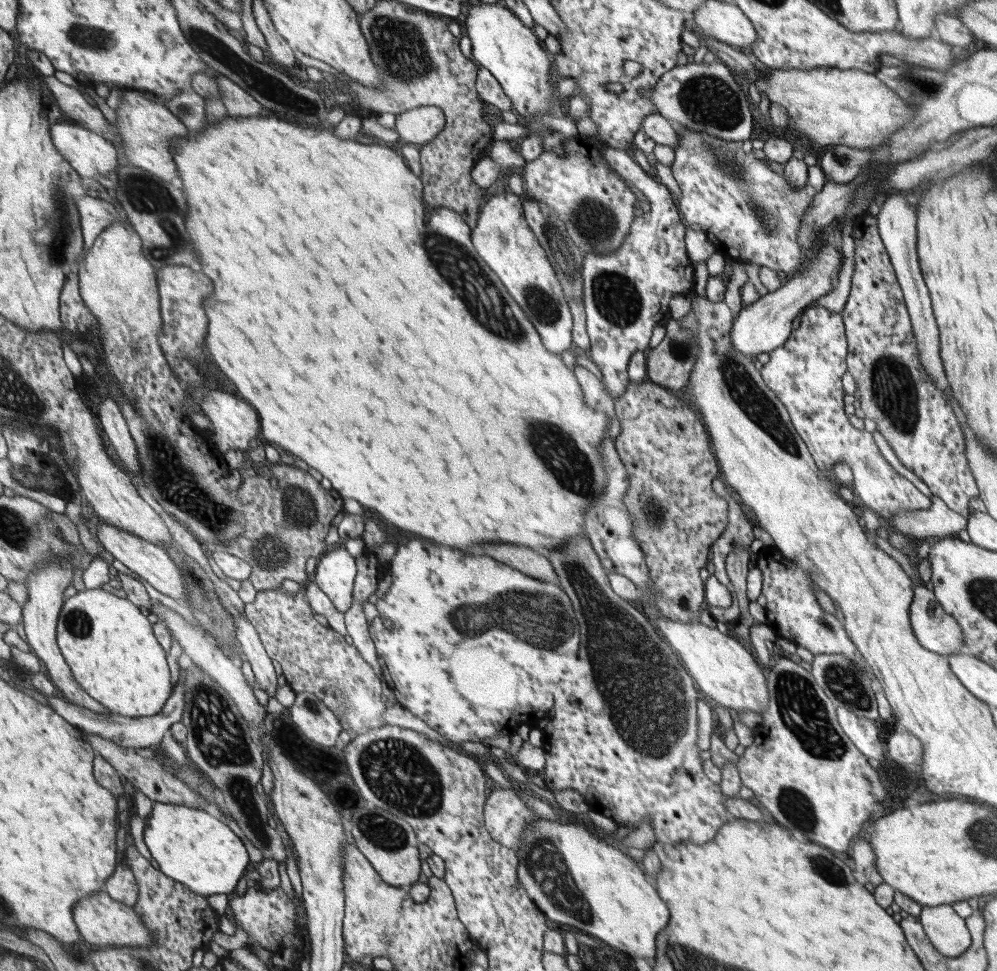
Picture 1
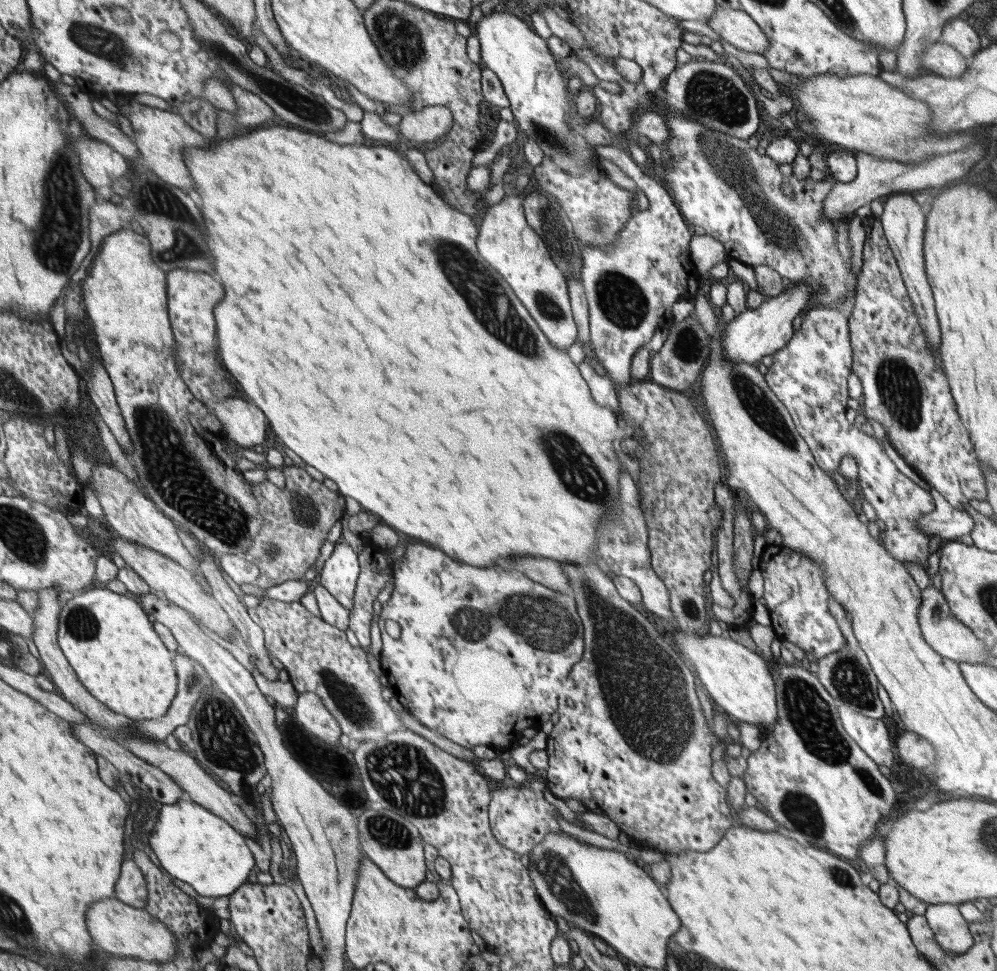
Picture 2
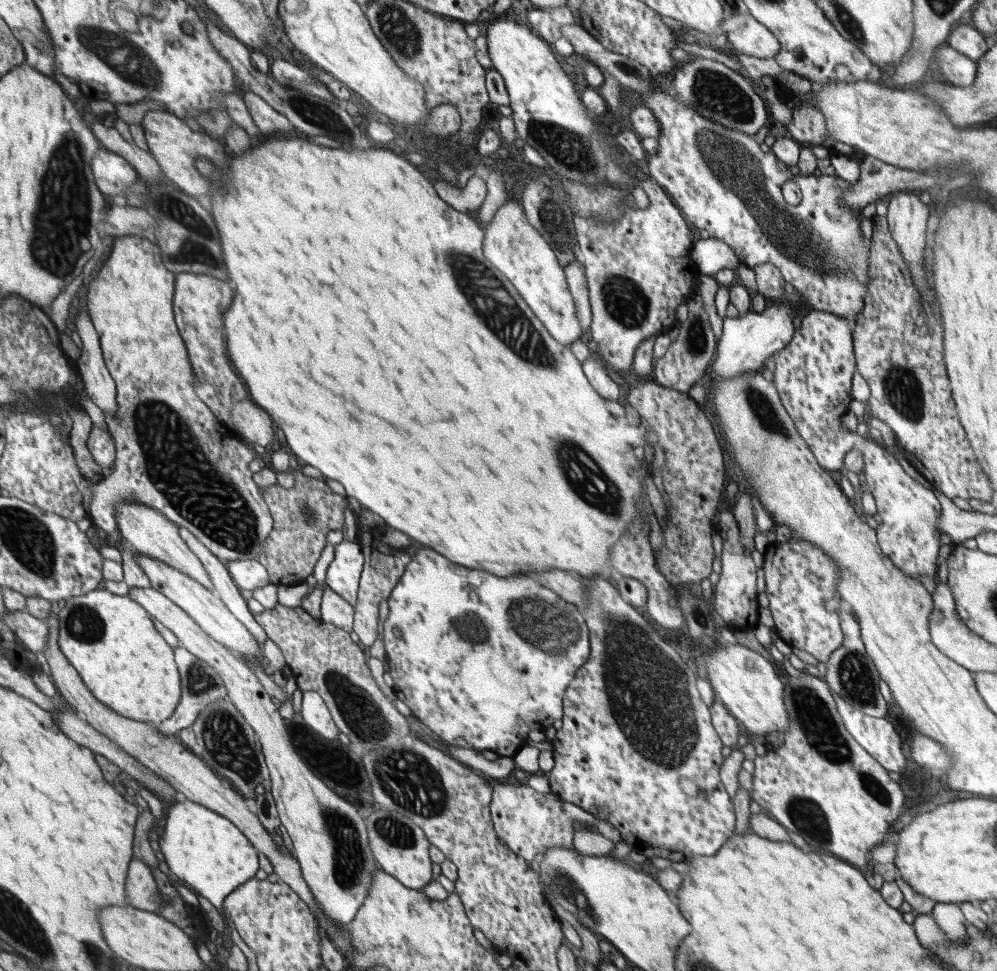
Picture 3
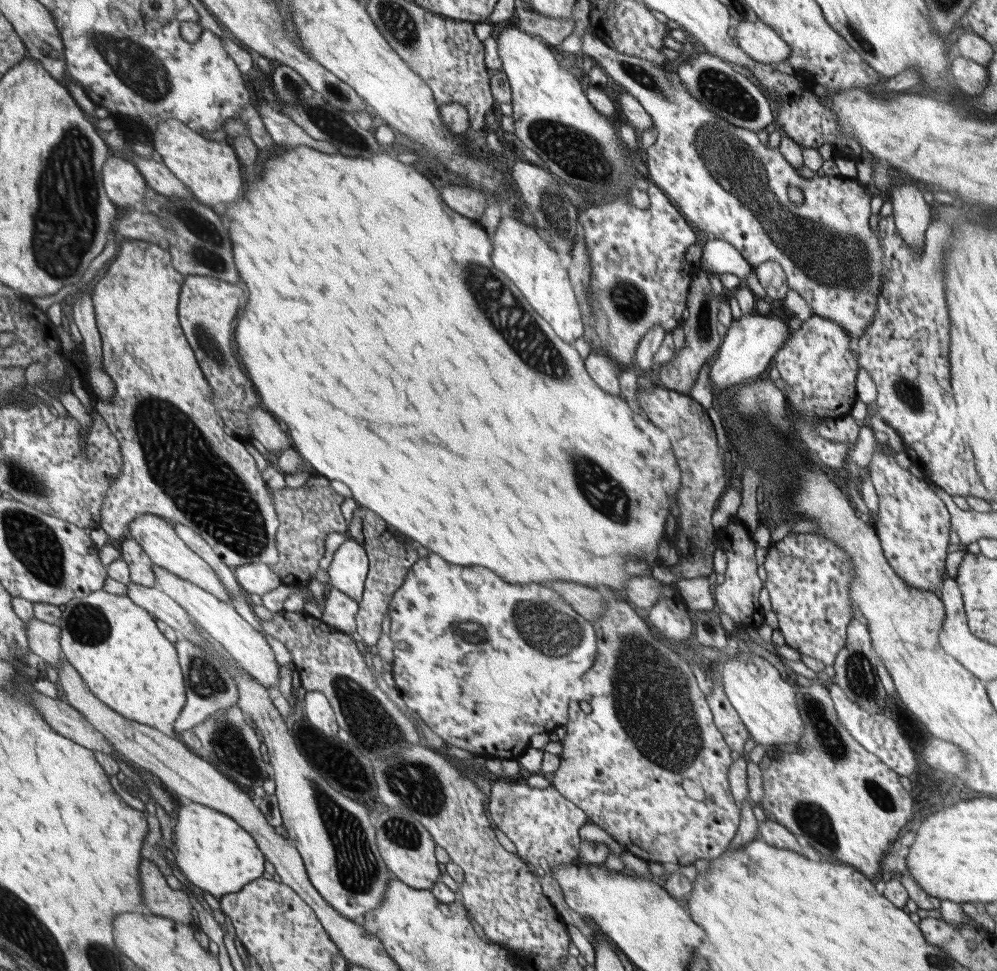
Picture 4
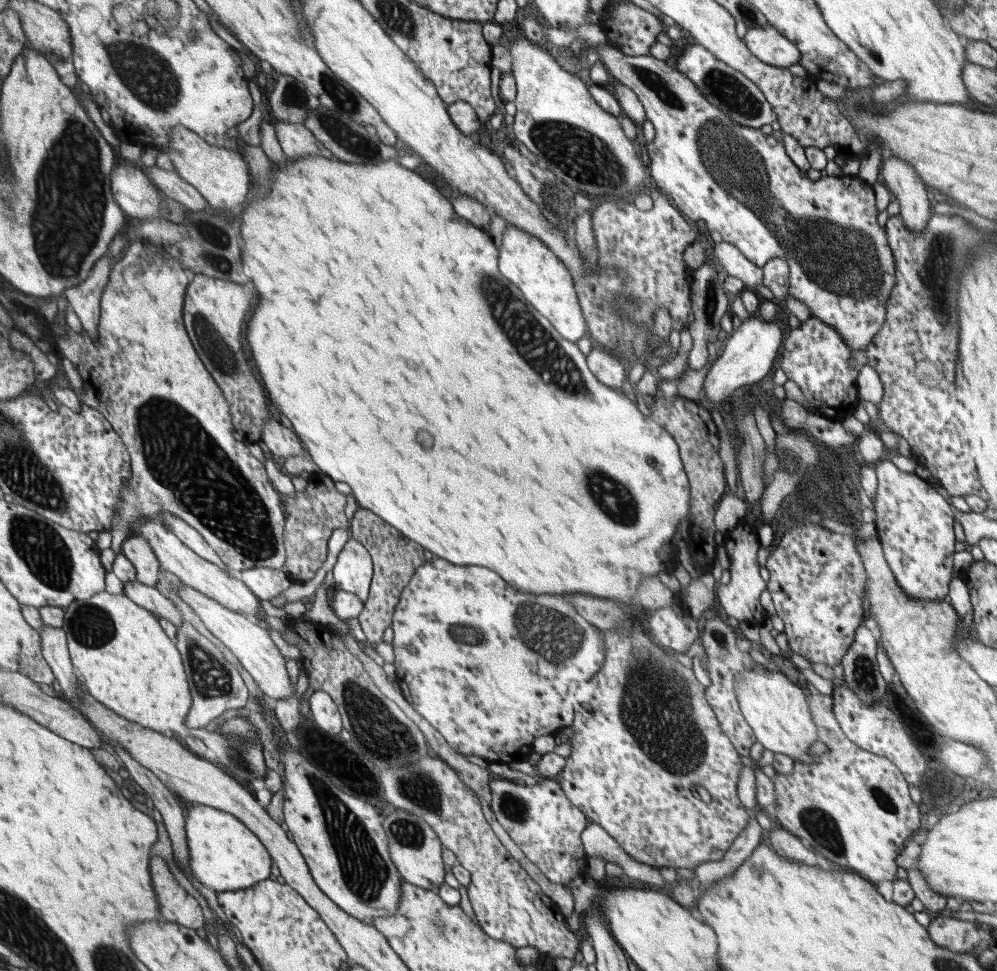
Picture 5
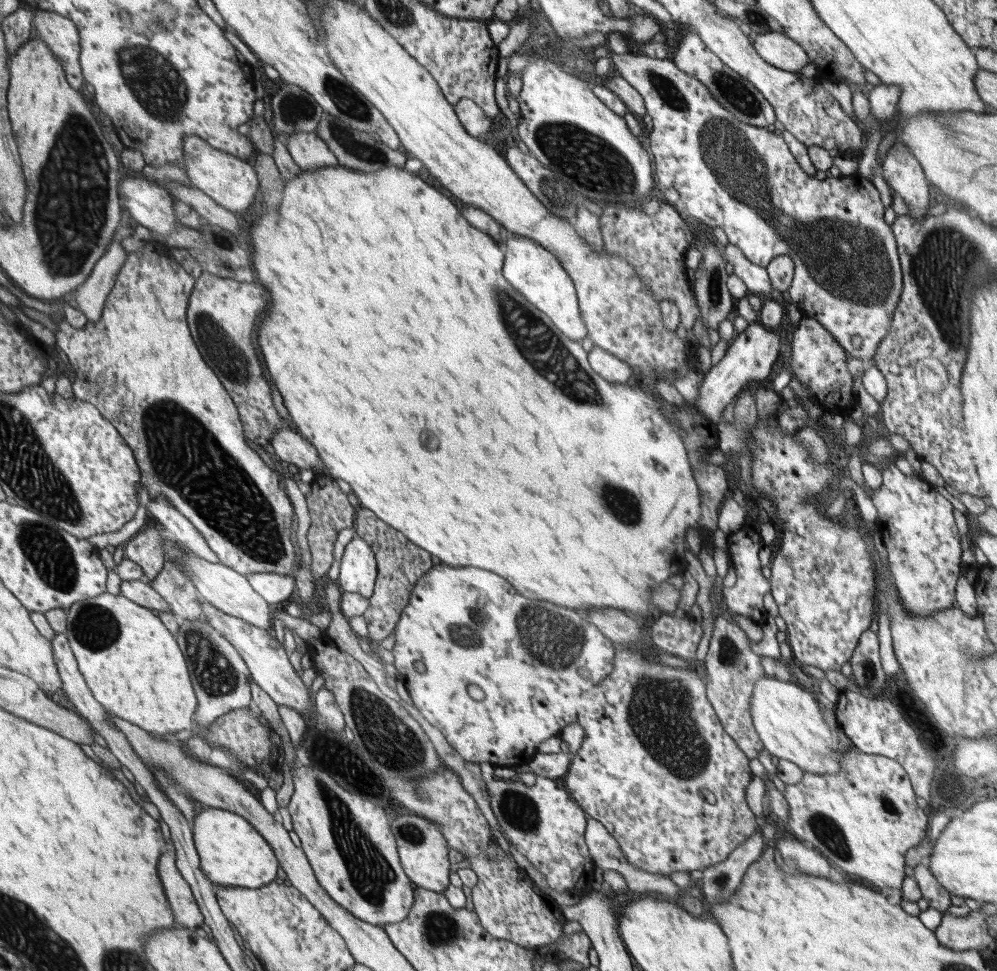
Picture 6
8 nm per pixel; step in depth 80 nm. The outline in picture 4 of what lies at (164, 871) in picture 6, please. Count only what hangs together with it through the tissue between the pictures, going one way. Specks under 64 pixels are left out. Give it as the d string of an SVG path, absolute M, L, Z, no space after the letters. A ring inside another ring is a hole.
M144 859L140 870L142 870L143 903L145 904L145 910L149 914L178 921L184 925L198 925L198 912L194 912L190 897L183 891L172 889L166 881L166 876L160 872L158 866L153 861Z

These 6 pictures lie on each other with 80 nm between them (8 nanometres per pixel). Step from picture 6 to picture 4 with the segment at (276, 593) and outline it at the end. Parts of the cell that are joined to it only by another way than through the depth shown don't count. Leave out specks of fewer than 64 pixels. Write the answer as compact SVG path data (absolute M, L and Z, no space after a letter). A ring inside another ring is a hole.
M264 563L243 564L243 566L234 568L233 571L240 588L246 594L264 596L266 592L270 592L283 584L271 565Z

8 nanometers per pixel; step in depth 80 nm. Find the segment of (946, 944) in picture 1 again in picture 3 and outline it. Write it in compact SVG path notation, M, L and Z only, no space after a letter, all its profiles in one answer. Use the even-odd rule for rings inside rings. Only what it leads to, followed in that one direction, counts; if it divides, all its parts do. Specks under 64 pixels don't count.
M936 903L931 913L936 926L946 933L951 941L965 943L967 939L967 921L957 903Z

